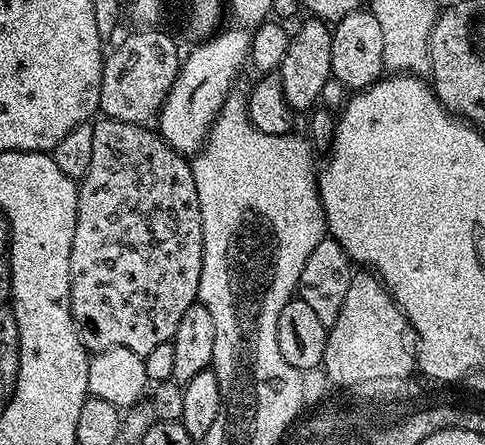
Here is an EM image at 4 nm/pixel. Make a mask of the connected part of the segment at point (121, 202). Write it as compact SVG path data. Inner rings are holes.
M106 118L96 119L93 123L93 159L89 161L89 170L78 181L77 222L73 230L73 246L69 254L69 274L71 275L71 317L77 334L88 353L104 352L110 348L133 350L144 357L156 346L170 344L181 326L181 317L185 310L196 303L201 282L201 258L203 257L203 231L201 230L201 206L197 202L197 186L193 182L191 166L186 155L173 151L163 141L158 131L141 124L117 122Z

